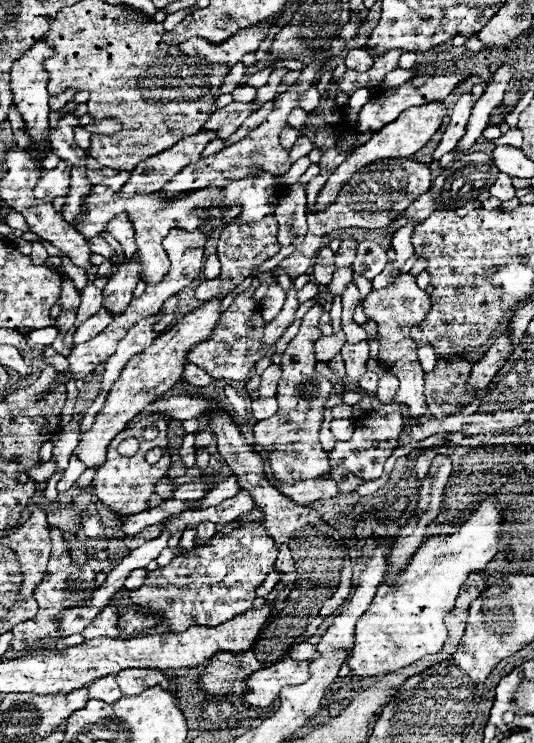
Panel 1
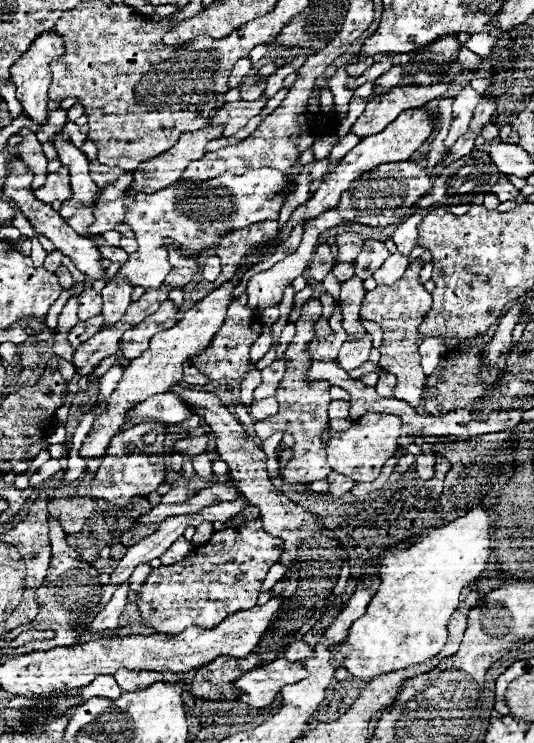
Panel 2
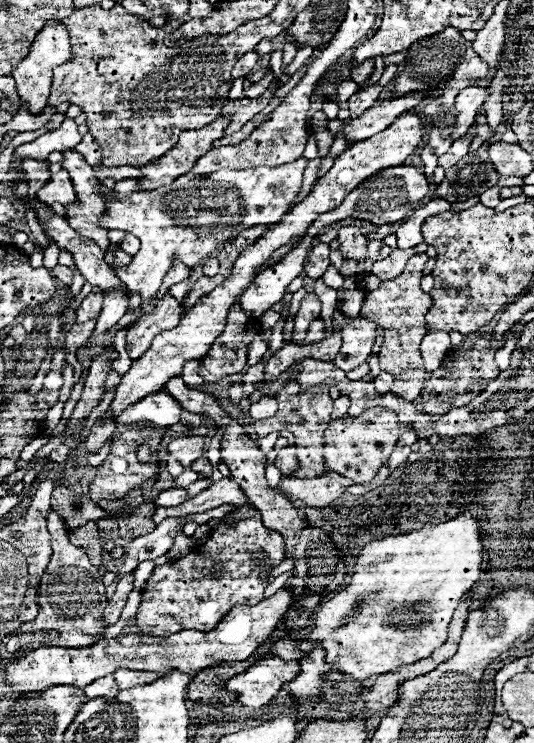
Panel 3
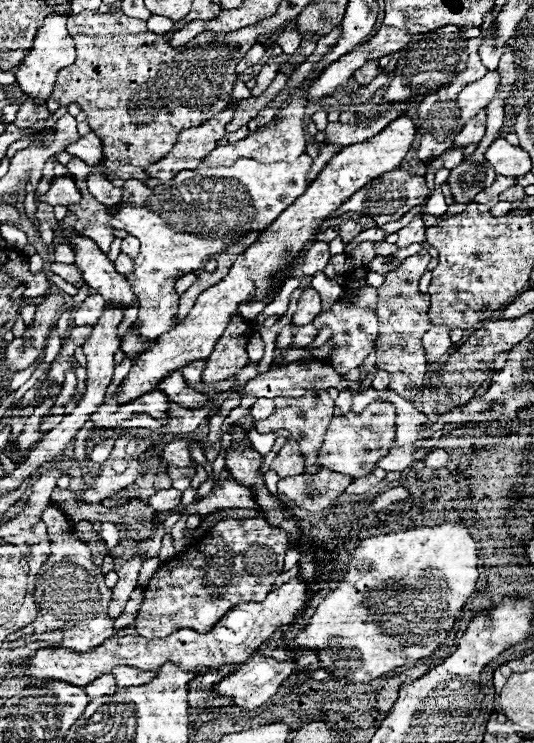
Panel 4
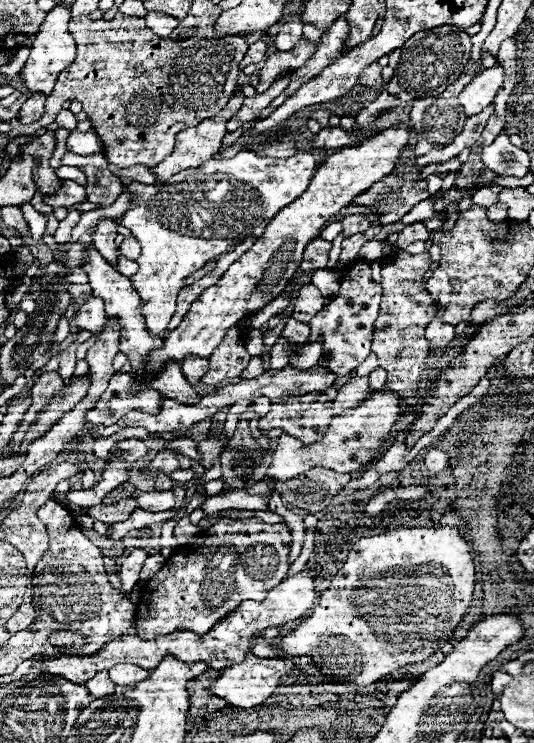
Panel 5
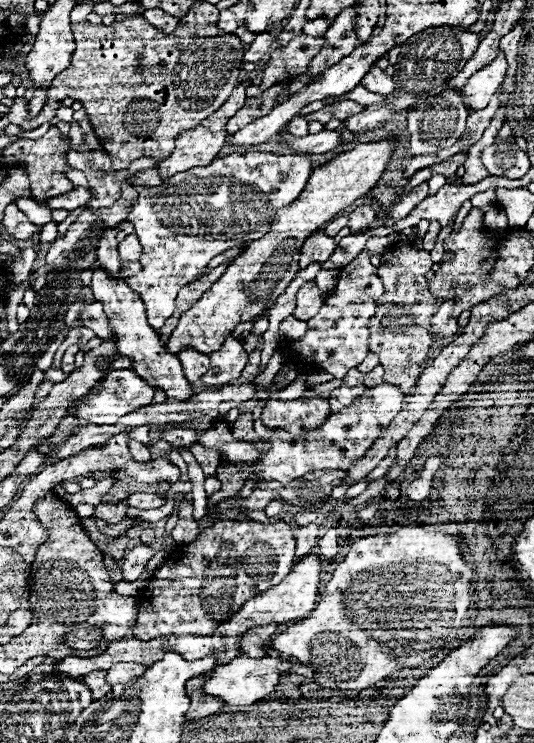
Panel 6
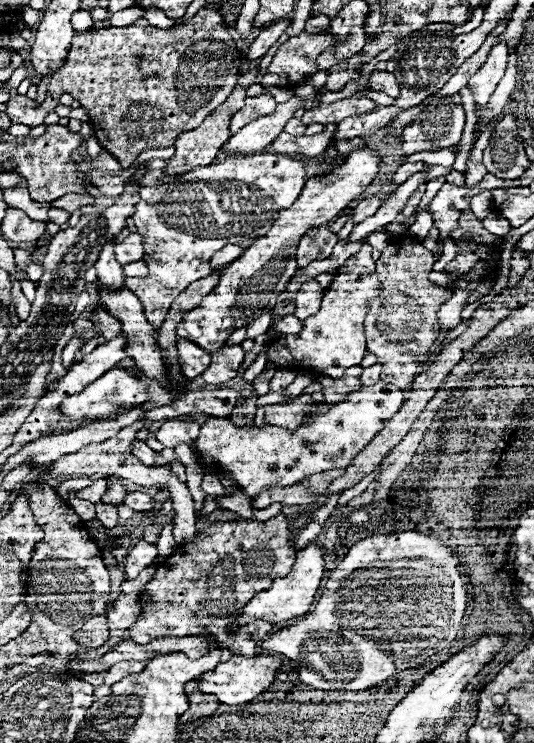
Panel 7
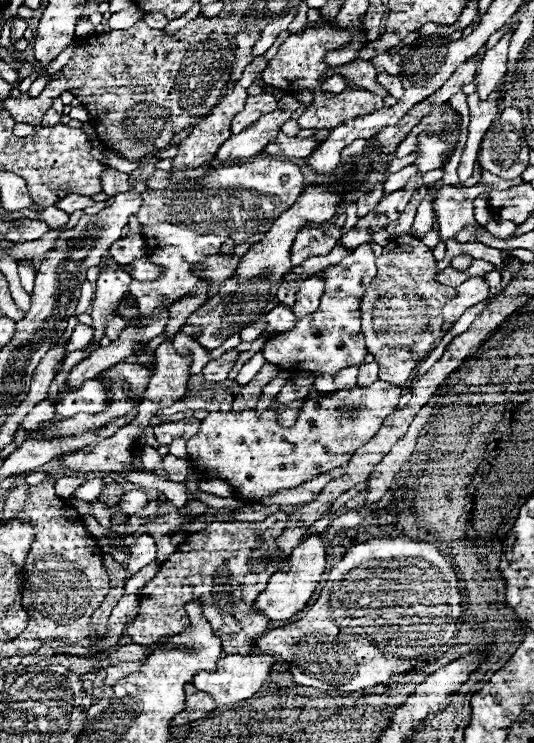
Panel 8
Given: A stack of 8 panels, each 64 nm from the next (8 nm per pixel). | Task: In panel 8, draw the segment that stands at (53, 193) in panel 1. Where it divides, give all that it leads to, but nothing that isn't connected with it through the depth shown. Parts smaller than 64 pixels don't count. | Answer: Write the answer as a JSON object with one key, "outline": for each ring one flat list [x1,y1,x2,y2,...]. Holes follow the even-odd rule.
{"outline":[[68,194,66,198,62,198,62,202,58,202,56,206,68,214,76,212,76,210,84,210,88,206,92,206,94,200,88,198,88,196,78,196,78,194]]}

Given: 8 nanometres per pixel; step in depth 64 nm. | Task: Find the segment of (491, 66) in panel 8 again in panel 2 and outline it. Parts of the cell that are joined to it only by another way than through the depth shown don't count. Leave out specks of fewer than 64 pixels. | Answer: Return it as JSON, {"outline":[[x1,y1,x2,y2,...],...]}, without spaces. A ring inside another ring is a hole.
{"outline":[[466,86,454,100,452,104,452,124,450,124,450,130,448,130,448,136,444,138,444,148,450,150,454,146,454,142,468,130,468,124,470,124,470,118,472,118,472,110,476,108,476,104,482,100,480,94,476,94,470,86]]}

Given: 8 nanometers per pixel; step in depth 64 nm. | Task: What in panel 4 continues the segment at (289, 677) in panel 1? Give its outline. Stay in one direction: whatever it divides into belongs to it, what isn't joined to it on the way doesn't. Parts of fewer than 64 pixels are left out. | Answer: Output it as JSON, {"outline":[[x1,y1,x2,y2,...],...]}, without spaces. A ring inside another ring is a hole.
{"outline":[[254,652,234,674,226,676,216,692,220,696,228,696,236,706,246,710,256,710,266,704,282,686,282,682,294,674,296,662,278,662,268,656,260,656]]}

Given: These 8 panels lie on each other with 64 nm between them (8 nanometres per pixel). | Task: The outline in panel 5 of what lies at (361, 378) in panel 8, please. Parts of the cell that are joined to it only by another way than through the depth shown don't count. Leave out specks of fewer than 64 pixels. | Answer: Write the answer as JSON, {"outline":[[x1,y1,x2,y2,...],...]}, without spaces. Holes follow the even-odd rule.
{"outline":[[376,368,372,374,370,374,370,388,372,390,382,390,386,384,386,370,384,368]]}

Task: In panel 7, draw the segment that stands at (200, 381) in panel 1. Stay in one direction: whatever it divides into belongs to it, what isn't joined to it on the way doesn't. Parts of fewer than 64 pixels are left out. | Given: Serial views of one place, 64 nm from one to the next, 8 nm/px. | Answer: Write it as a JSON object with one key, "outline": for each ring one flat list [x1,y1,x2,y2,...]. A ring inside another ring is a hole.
{"outline":[[178,342,178,354,182,356,182,370,186,378,200,376,210,366,210,354,206,350,200,350,200,346,194,346,192,342]]}

